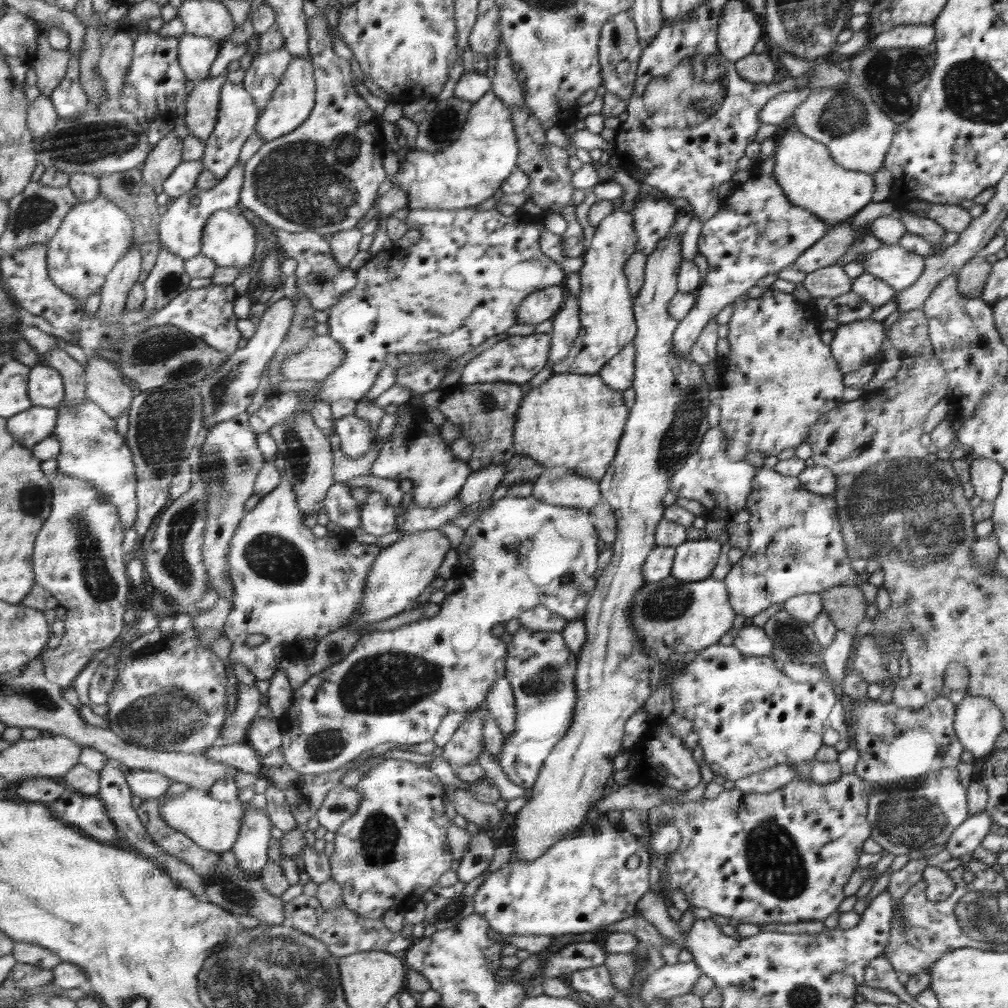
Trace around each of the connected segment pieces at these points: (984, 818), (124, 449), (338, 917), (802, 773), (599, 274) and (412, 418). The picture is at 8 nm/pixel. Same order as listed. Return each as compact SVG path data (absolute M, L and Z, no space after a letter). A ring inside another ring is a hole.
M978 812L967 818L958 829L952 833L948 842L945 842L947 851L954 858L961 858L964 854L970 854L982 844L984 837L988 835L993 823L992 816L986 812Z
M88 398L81 408L68 406L62 403L58 407L59 426L54 435L62 443L62 453L56 459L58 470L68 477L92 482L92 486L100 490L104 499L119 507L123 526L130 531L137 524L139 516L139 477L133 450L127 438L118 432L118 420L94 400Z
M304 893L283 904L283 916L286 923L294 929L301 930L319 939L320 942L326 943L331 955L339 960L352 954L367 952L404 953L414 944L414 941L404 938L404 934L389 930L382 919L373 921L361 918L344 904L335 910L327 910L321 906L318 898L305 896Z
M720 643L702 649L681 672L671 675L673 712L692 722L692 730L698 732L698 745L704 752L704 760L716 776L735 781L788 764L796 767L796 779L811 781L816 754L824 745L822 740L828 714L839 695L834 685L823 681L814 685L792 682L785 672L776 668L772 656L745 655L739 647Z
M616 208L596 226L591 245L582 256L584 263L578 272L581 282L578 297L580 330L570 347L570 353L566 354L568 357L554 365L555 374L599 374L608 360L633 342L638 323L632 310L634 296L626 275L626 264L637 251L638 244L635 219L630 212Z
M409 403L399 406L401 420L388 443L379 450L379 456L371 469L372 476L389 478L396 481L409 478L414 482L414 504L422 508L438 508L458 498L462 485L474 474L466 461L458 460L451 454L452 447L447 445L439 434L440 427L432 426L428 418L413 414ZM410 408L410 412L406 409ZM424 419L429 422L424 422Z

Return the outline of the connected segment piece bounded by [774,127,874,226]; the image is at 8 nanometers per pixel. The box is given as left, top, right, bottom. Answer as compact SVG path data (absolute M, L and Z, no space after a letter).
M795 127L788 128L776 146L775 177L792 204L810 210L829 225L837 225L862 212L874 194L874 180L868 173L848 170L832 158L822 142L808 138Z

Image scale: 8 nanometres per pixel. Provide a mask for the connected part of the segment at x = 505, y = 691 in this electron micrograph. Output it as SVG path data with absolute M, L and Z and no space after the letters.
M504 677L500 678L488 692L487 700L484 702L492 713L492 718L498 721L498 727L502 731L503 738L515 732L517 707L515 706L514 687Z

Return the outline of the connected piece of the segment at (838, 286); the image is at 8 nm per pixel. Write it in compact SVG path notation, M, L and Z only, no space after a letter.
M839 263L814 270L806 274L804 288L810 292L813 300L828 296L831 299L851 291L851 279Z

